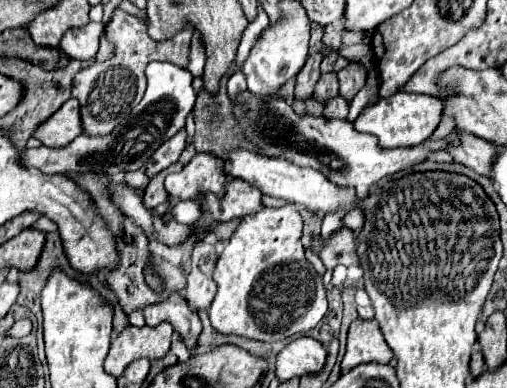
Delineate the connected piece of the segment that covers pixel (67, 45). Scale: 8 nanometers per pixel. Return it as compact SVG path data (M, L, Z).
M89 22L83 28L69 30L63 36L59 48L63 48L63 52L69 58L75 58L75 60L93 60L97 50L99 50L99 38L101 38L103 30L105 30L105 26L97 24L97 22Z

